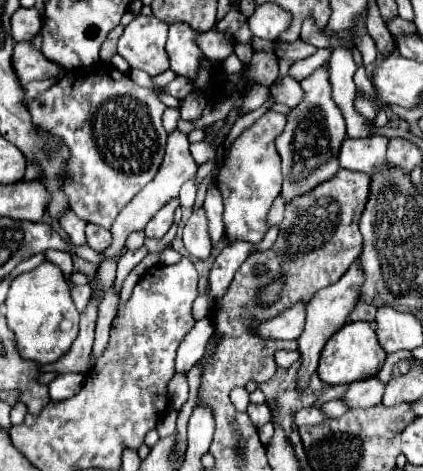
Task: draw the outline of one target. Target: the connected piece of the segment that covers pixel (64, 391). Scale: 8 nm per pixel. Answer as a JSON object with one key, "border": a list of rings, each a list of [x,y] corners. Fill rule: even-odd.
{"border":[[[74,373],[58,375],[58,377],[48,385],[51,400],[64,401],[73,397],[80,391],[82,383],[84,383],[84,377],[82,377],[82,375],[74,375]]]}

